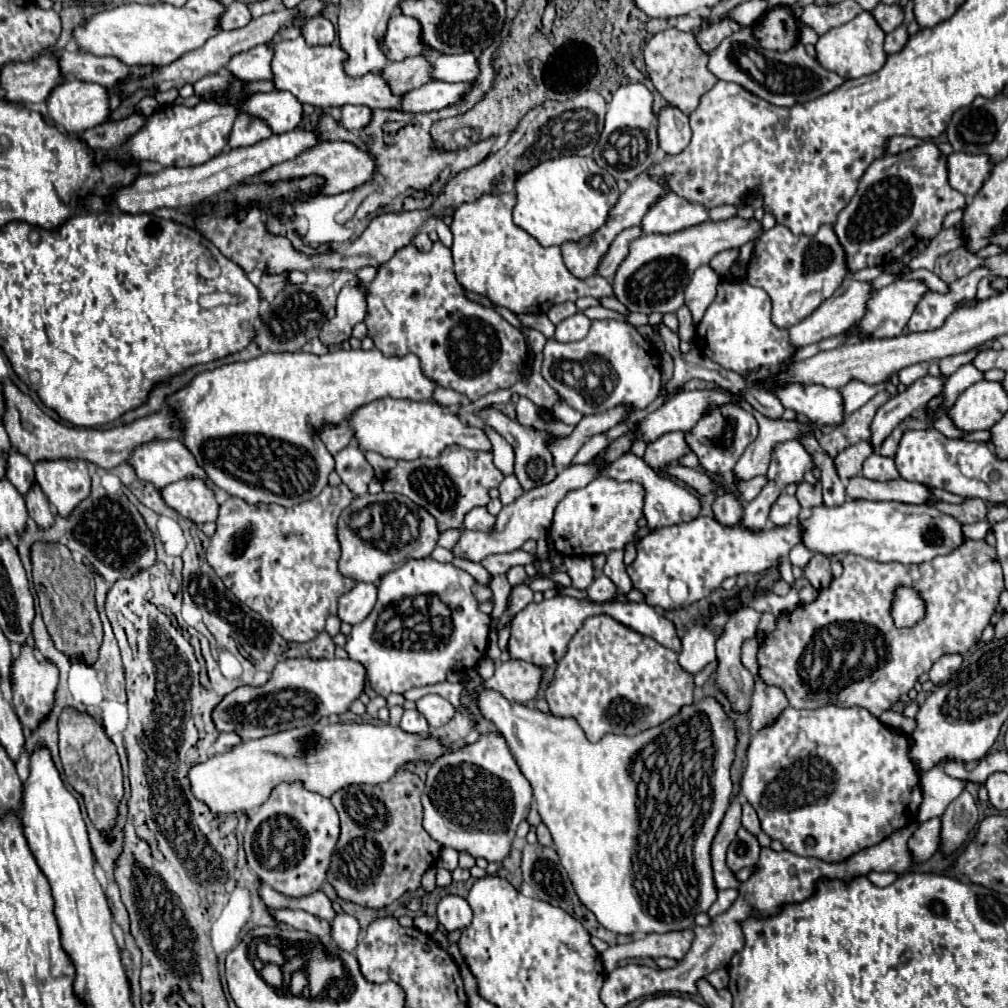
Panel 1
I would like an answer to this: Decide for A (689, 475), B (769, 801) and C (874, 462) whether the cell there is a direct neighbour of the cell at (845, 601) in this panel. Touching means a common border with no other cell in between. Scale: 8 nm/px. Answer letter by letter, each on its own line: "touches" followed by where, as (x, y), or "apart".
A: apart
B: touches (835, 705)
C: apart

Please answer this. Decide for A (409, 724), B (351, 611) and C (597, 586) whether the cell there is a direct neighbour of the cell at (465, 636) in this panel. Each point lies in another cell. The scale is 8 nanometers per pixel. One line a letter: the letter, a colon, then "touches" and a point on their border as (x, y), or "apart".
A: apart
B: touches (372, 607)
C: apart

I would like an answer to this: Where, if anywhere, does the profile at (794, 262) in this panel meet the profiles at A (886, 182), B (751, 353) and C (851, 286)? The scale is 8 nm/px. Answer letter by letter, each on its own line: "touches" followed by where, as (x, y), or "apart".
A: touches (842, 246)
B: touches (770, 303)
C: touches (820, 303)

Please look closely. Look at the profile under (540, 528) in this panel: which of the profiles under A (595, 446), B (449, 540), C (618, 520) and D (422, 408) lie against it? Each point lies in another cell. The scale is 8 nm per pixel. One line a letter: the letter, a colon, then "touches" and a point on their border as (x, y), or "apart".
A: touches (585, 462)
B: touches (458, 539)
C: touches (563, 497)
D: apart

